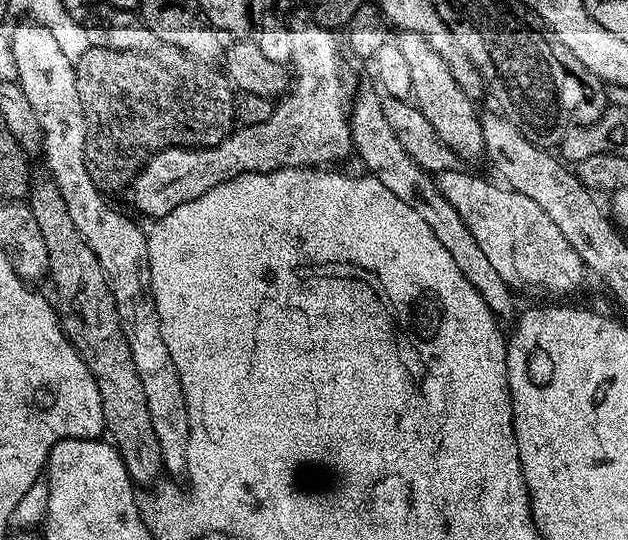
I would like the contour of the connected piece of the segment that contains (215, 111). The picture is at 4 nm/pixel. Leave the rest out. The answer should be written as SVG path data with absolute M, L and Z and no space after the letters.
M161 46L153 52L118 52L109 48L93 48L87 50L80 60L75 61L76 81L78 82L78 94L82 102L82 110L86 118L86 162L90 170L90 178L100 187L105 194L116 192L119 188L127 189L135 181L136 176L144 168L152 157L159 152L165 152L167 148L212 148L231 136L236 124L236 98L237 93L232 87L231 80L215 63L206 60L196 60L190 54L186 54L177 48Z

